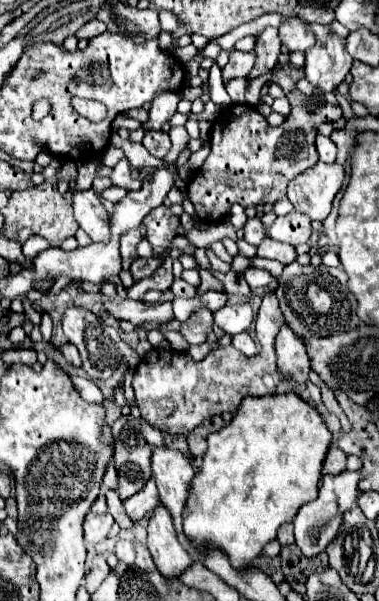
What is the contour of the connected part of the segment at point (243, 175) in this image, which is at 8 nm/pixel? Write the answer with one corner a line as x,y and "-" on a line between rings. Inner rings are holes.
285,64
271,78
271,82
277,82
283,88
287,100
291,102
291,114
277,128
269,126
257,108
229,106
219,112
211,126
209,162
189,180
189,198
201,220
215,222
225,218
235,202
245,208
257,204
275,204
287,196
289,182
307,170
307,146
315,144
317,126
339,120
341,108
325,104
325,108
319,108
313,112
313,116
309,116
309,112
305,112
305,104
301,104
305,96
295,86
295,82
301,78
303,70
293,68
291,64

